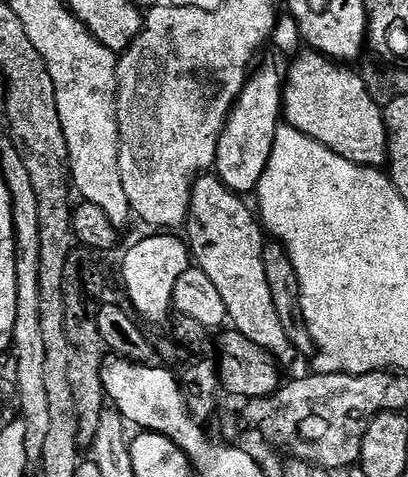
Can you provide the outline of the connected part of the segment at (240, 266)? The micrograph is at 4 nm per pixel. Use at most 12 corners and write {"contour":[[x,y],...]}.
{"contour":[[216,173],[199,176],[187,242],[230,323],[284,365],[266,232]]}

